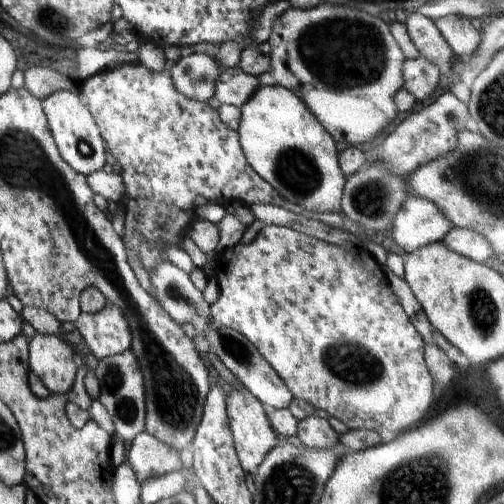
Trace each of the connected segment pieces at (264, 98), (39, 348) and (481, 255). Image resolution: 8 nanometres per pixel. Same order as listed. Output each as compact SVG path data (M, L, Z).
M280 85L259 86L250 100L239 108L240 144L248 164L283 199L312 212L341 212L346 175L338 164L336 142L308 107Z
M36 333L29 342L29 368L51 393L68 393L73 387L77 368L72 358L72 348L59 335Z
M452 227L442 242L451 251L457 252L470 260L484 264L492 254L492 245L478 231Z

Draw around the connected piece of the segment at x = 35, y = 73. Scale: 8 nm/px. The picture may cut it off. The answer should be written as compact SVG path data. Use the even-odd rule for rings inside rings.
M30 68L23 73L26 90L41 101L56 91L70 91L81 97L81 84L72 82L70 78L58 74L50 68Z

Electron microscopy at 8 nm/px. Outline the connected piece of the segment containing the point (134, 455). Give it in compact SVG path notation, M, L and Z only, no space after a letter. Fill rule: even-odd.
M144 430L126 448L125 459L143 483L146 477L178 472L183 467L179 451Z

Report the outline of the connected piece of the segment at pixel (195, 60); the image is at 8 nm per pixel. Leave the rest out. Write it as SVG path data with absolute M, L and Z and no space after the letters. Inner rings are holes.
M206 53L180 57L169 71L176 90L200 102L208 102L215 96L215 82L221 72L218 61Z

